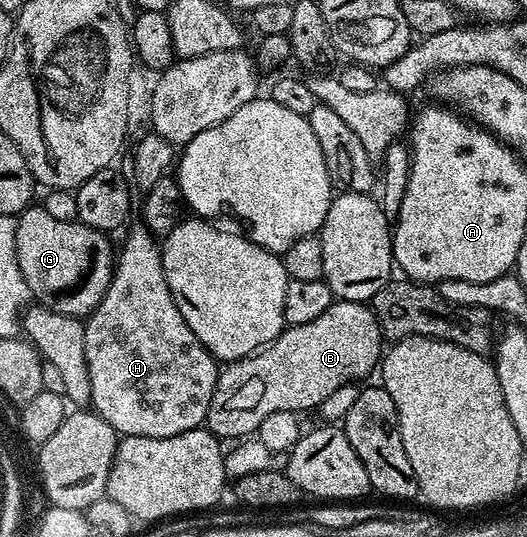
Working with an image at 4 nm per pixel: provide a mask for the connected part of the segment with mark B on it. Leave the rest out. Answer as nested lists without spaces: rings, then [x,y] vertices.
[[[334,300],[331,307],[327,307],[327,311],[323,311],[323,315],[319,315],[319,319],[311,319],[311,323],[303,323],[302,325],[291,325],[282,329],[281,333],[271,342],[257,350],[256,353],[248,357],[240,357],[237,361],[230,361],[218,372],[217,389],[211,395],[211,403],[209,410],[205,416],[205,425],[210,433],[218,439],[226,439],[225,437],[235,437],[234,439],[245,439],[250,435],[256,434],[259,423],[263,423],[263,419],[267,419],[267,415],[275,415],[275,411],[291,411],[300,414],[301,409],[316,410],[323,403],[323,399],[327,399],[327,395],[331,395],[334,391],[339,391],[339,387],[351,385],[360,382],[360,377],[365,377],[369,372],[378,368],[379,362],[383,357],[383,338],[381,336],[381,328],[377,322],[377,316],[373,314],[372,308],[368,304],[360,301],[342,301]]]

